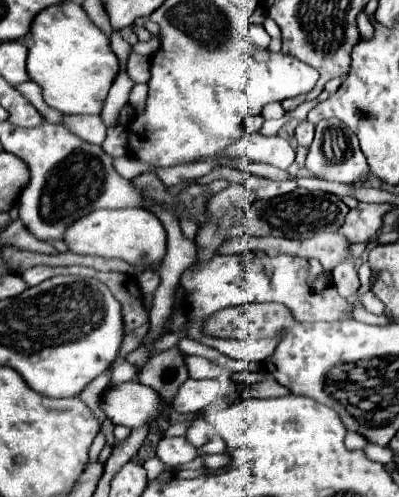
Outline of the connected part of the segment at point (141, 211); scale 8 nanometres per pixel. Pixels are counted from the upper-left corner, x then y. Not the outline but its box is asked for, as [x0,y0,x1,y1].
[65,208,165,268]

